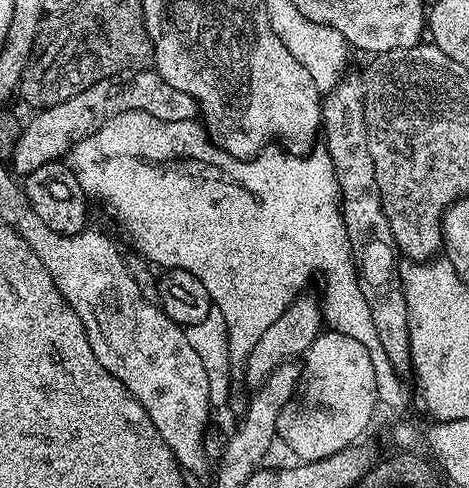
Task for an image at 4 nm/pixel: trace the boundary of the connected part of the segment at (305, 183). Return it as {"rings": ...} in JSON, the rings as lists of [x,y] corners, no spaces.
{"rings":[[[126,110],[123,113],[114,113],[96,130],[95,133],[80,139],[70,151],[70,165],[76,171],[78,184],[82,184],[85,194],[89,199],[101,198],[110,209],[116,213],[118,221],[124,225],[124,230],[136,241],[136,246],[157,262],[164,266],[165,271],[185,270],[190,272],[206,288],[213,307],[222,312],[222,316],[228,325],[228,347],[230,348],[230,360],[234,364],[247,363],[248,356],[254,352],[254,344],[274,324],[284,312],[289,310],[296,301],[305,293],[304,285],[315,274],[324,277],[324,298],[322,297],[322,318],[337,335],[345,334],[350,340],[358,340],[362,348],[370,352],[370,360],[374,364],[374,376],[376,377],[376,392],[381,403],[388,406],[400,406],[404,402],[404,394],[400,391],[401,375],[390,364],[386,352],[382,350],[382,344],[378,340],[378,328],[374,328],[374,319],[370,316],[370,308],[366,304],[366,296],[362,296],[362,288],[358,288],[358,276],[356,275],[356,262],[350,252],[350,240],[346,236],[346,224],[340,211],[340,189],[338,188],[338,176],[334,172],[334,164],[330,160],[327,150],[323,148],[313,149],[306,154],[293,154],[287,149],[268,148],[256,155],[255,158],[243,159],[230,156],[220,149],[204,129],[199,121],[191,122],[163,122],[150,116],[141,110]]]}

